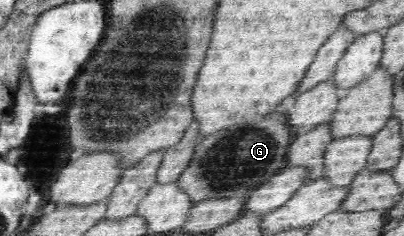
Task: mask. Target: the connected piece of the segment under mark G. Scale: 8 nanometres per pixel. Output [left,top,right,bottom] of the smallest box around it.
[176,111,293,206]

